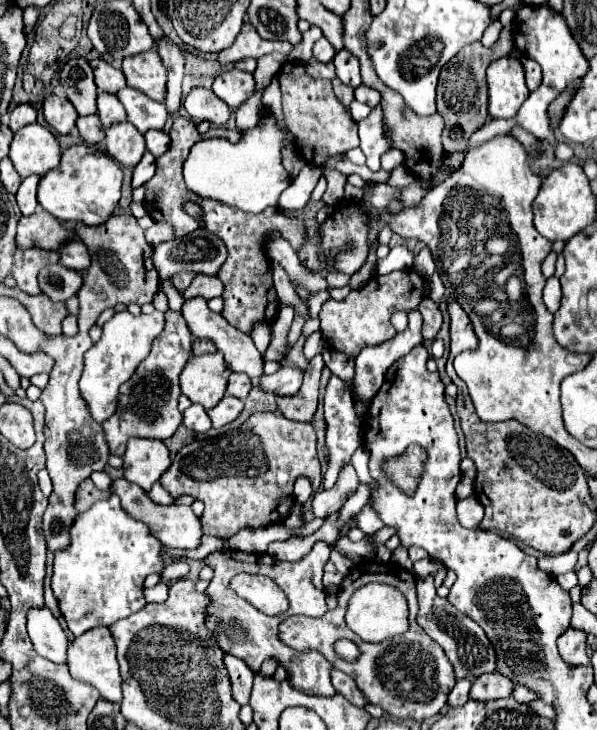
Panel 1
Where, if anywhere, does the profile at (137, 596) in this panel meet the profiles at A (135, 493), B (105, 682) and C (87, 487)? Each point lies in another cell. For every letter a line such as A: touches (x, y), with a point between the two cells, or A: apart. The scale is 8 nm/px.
A: touches (137, 518)
B: touches (92, 628)
C: touches (95, 502)

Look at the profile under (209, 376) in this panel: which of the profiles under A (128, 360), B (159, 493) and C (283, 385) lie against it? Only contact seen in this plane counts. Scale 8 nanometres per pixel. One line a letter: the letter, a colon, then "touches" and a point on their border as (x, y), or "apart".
A: apart
B: apart
C: apart

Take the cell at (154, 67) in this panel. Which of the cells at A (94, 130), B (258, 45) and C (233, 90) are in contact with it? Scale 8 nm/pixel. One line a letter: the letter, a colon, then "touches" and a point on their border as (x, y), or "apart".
A: apart
B: apart
C: apart

